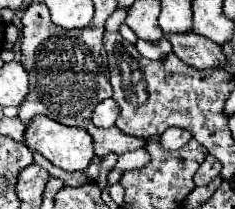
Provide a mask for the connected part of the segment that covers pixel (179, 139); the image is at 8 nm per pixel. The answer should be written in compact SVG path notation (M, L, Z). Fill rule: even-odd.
M170 128L170 130L166 130L166 132L160 136L160 146L162 146L164 150L178 150L178 148L182 148L190 138L192 138L192 134L190 134L188 130Z

